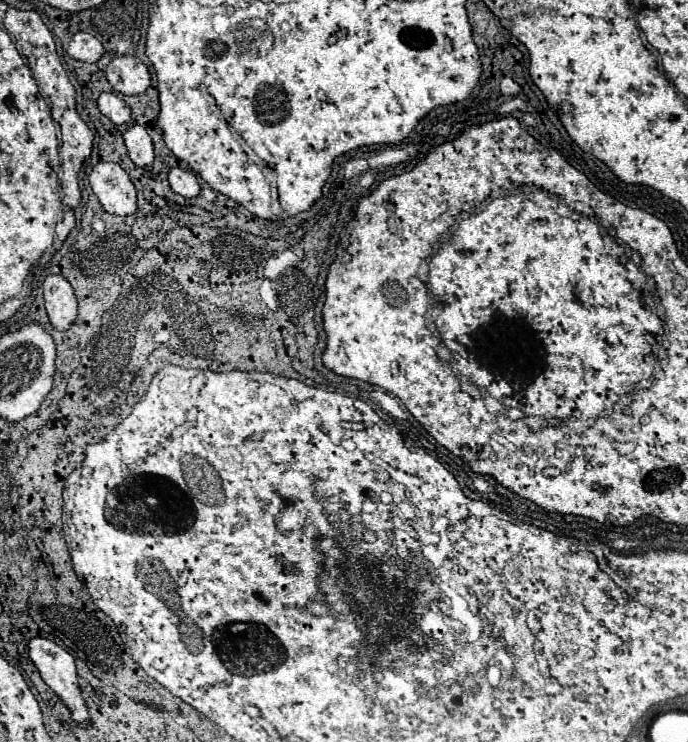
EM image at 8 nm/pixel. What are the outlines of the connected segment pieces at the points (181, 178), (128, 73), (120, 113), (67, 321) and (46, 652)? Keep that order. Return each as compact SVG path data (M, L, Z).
M171 168L169 170L169 184L171 184L173 192L177 192L185 198L195 198L201 192L197 176L189 170L183 170L183 168Z
M117 56L107 66L107 80L125 96L143 94L151 86L151 74L137 56Z
M103 92L97 100L99 110L115 124L127 124L131 120L131 108L127 106L127 102L115 94L115 92Z
M49 274L43 282L43 292L45 292L45 308L53 328L67 330L77 318L77 298L73 286L65 276Z
M33 638L29 642L29 658L41 672L43 682L55 690L55 694L71 710L73 720L81 726L89 726L89 712L81 698L73 656L47 638Z

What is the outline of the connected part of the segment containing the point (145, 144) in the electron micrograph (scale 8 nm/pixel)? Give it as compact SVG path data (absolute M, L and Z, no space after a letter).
M135 124L135 126L127 128L123 138L125 138L129 158L137 166L151 166L153 164L153 142L143 126Z

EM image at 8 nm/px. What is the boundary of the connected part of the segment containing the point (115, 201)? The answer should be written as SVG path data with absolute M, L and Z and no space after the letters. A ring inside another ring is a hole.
M99 162L89 176L89 184L109 214L129 216L135 212L137 190L117 162Z

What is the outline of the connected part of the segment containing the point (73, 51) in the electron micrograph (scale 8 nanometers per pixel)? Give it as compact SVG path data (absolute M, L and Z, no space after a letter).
M77 32L67 46L67 54L81 62L97 62L103 56L103 46L91 34Z

